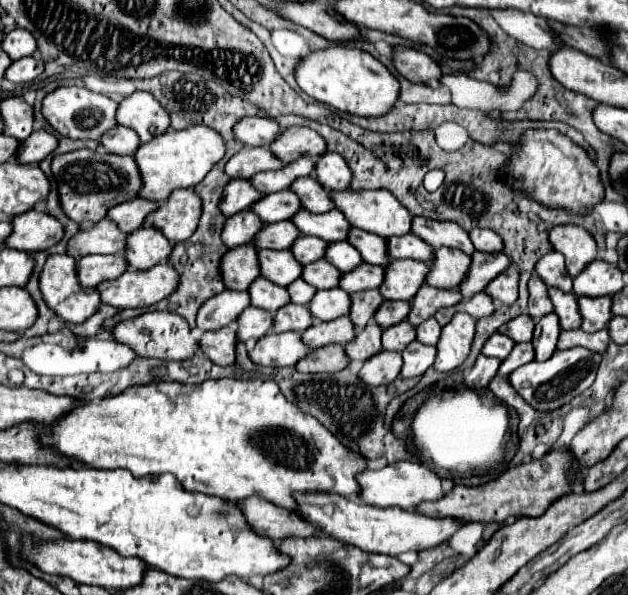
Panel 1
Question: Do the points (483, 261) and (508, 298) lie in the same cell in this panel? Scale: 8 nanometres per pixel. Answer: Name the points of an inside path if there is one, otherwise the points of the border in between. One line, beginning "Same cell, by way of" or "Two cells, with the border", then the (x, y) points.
Two cells, with the border (484, 291), (494, 278), (500, 277), (500, 274), (503, 274), (504, 270), (507, 270), (513, 263)

